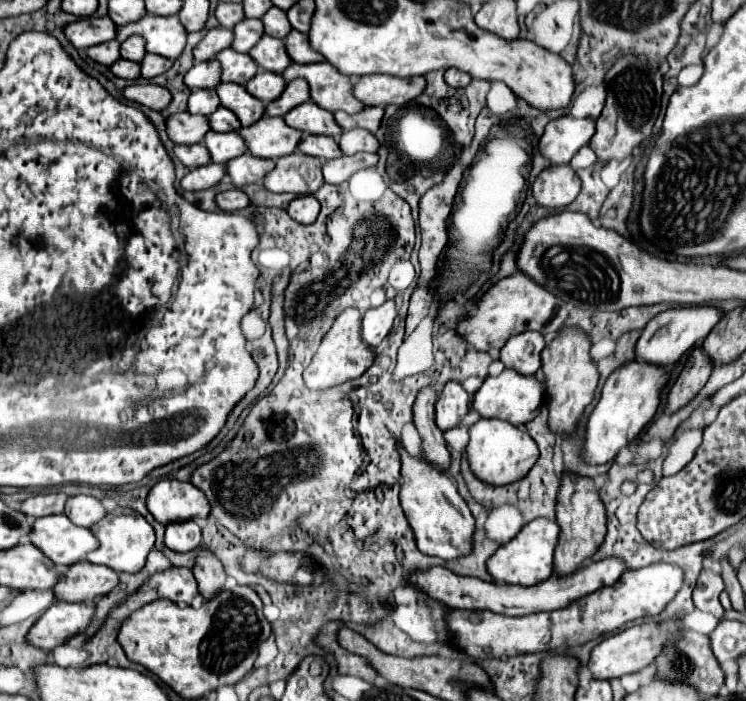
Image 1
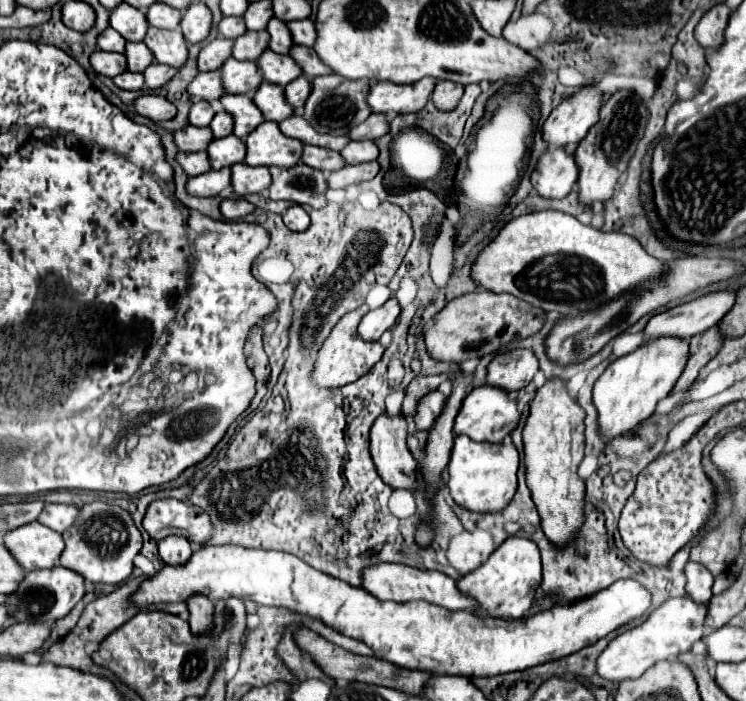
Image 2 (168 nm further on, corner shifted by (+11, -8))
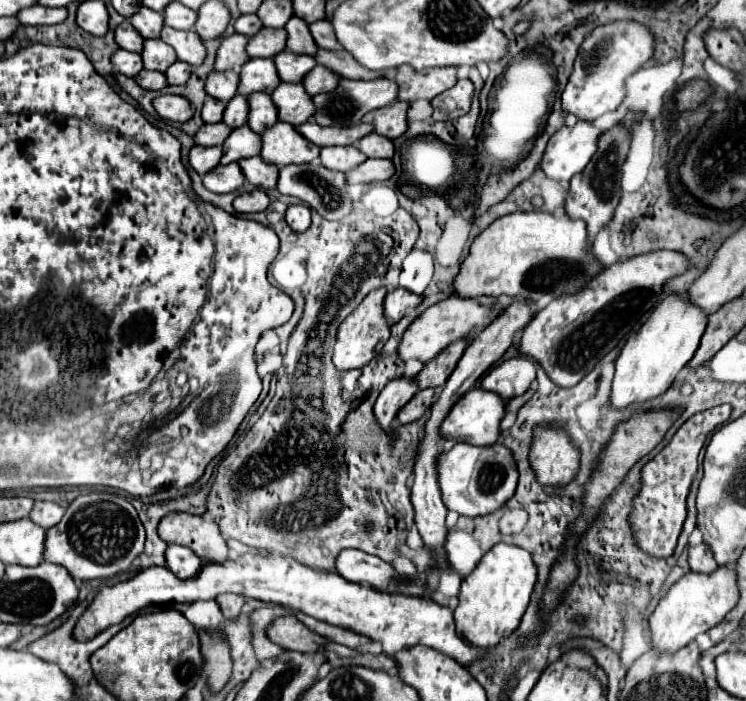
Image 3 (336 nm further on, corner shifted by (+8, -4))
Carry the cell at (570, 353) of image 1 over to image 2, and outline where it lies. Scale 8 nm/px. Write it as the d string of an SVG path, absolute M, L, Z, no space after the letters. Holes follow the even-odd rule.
M548 380L530 402L530 414L522 430L524 438L524 464L526 464L526 484L532 492L532 500L538 508L542 530L554 544L566 544L576 538L580 522L584 522L584 480L578 476L578 464L584 456L584 410L576 400L570 398L566 384L560 380Z

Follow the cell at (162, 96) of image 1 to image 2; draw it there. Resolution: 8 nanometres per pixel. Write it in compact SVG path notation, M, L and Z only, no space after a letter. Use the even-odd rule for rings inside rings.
M144 94L134 102L134 110L140 116L146 116L154 122L162 120L172 120L176 116L176 106L166 100L164 96L154 96L154 94Z

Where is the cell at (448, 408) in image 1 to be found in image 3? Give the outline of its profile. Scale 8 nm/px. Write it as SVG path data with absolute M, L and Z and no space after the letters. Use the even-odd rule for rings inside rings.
M427 388L427 390L419 390L397 414L397 420L401 424L411 424L415 420L419 420L421 416L425 416L425 412L431 408L431 402L433 402L433 394L435 390L433 388Z

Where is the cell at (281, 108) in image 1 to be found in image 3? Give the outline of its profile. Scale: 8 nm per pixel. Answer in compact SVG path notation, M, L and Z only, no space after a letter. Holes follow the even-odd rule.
M315 66L315 70L311 70L311 74L307 74L307 78L303 78L301 84L309 96L315 96L321 92L331 92L337 86L337 82L337 74L333 74L325 66Z

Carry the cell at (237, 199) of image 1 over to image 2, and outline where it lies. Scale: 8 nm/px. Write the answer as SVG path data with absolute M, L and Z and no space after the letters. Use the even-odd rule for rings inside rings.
M234 198L234 200L222 200L220 210L222 210L226 220L238 220L238 218L252 214L256 210L256 206L244 198Z

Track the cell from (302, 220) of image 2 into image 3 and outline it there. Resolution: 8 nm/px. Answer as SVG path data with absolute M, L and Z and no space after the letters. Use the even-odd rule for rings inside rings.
M299 204L299 206L289 206L287 208L287 224L295 230L295 232L305 232L311 226L311 214L309 208Z

